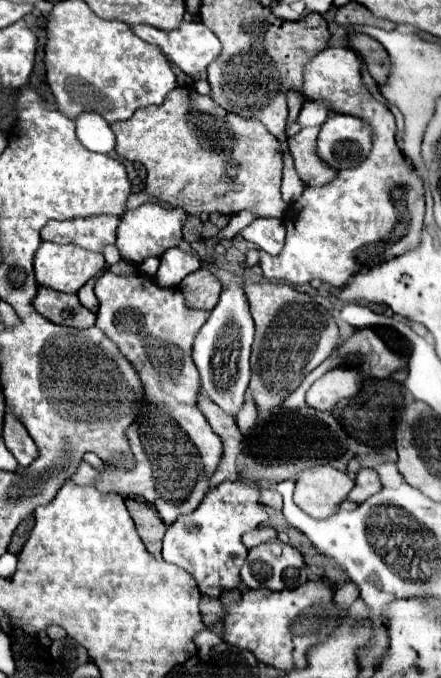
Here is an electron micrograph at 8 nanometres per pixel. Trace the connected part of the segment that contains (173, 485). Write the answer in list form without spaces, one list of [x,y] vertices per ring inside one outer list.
[[[139,273],[130,276],[115,276],[115,274],[103,274],[97,278],[89,280],[79,296],[79,302],[91,310],[97,312],[97,326],[109,336],[119,350],[133,362],[137,368],[143,386],[145,386],[145,406],[137,422],[129,428],[127,436],[131,440],[131,450],[135,456],[135,468],[129,472],[123,472],[121,476],[121,496],[141,496],[143,500],[151,502],[161,520],[169,526],[177,520],[181,514],[191,514],[193,510],[199,508],[203,502],[205,494],[211,490],[211,476],[219,468],[219,462],[223,458],[223,442],[219,436],[213,432],[209,426],[207,418],[199,412],[197,408],[197,397],[200,387],[200,376],[198,370],[191,360],[191,344],[193,336],[199,332],[201,324],[209,318],[209,310],[193,310],[185,304],[183,292],[179,288],[159,288],[153,284],[149,276]]]

